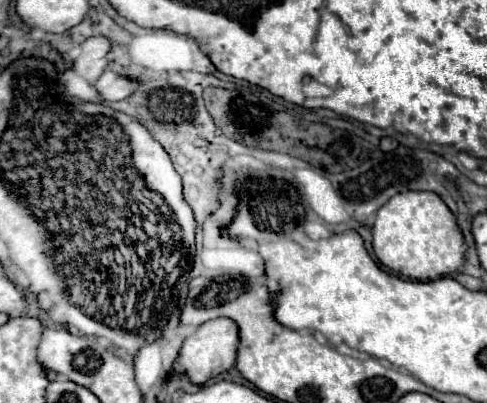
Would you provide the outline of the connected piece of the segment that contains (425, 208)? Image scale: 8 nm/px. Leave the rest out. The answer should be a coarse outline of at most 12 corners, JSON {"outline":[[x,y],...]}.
{"outline":[[430,191],[394,195],[374,251],[410,279],[454,275],[468,245]]}

